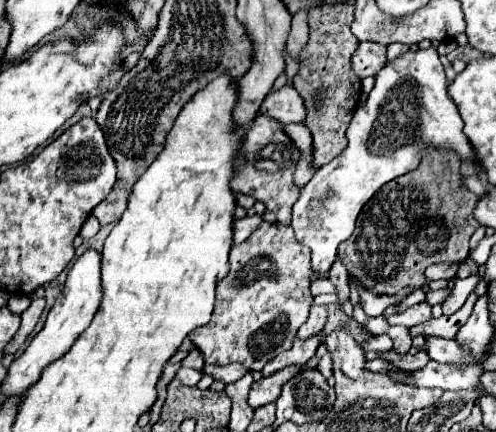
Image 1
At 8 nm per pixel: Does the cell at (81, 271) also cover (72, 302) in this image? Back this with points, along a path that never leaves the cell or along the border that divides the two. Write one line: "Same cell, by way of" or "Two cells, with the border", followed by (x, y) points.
Same cell, by way of (75, 287)

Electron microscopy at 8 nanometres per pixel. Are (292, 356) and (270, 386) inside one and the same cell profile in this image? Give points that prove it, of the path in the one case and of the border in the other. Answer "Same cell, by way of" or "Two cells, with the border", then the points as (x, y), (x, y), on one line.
Two cells, with the border (264, 377), (270, 377), (273, 373), (279, 372), (281, 369), (287, 368), (289, 365), (305, 365)

